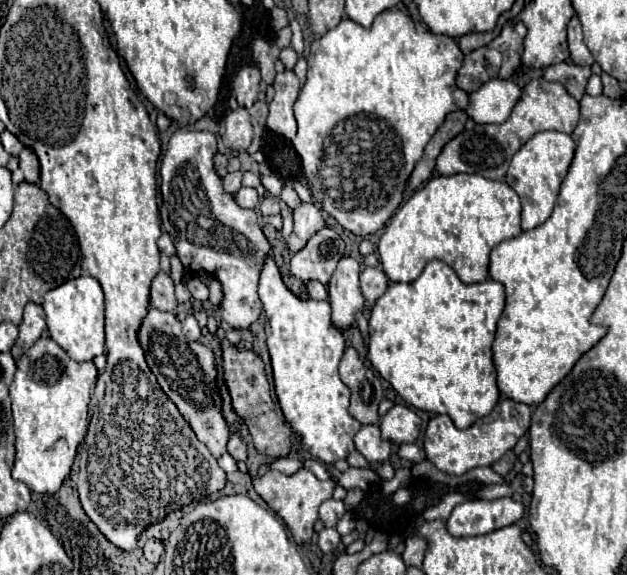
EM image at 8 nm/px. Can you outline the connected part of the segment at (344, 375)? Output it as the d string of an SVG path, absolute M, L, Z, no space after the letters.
M346 348L340 360L340 378L352 392L350 414L360 424L378 424L378 404L384 398L378 374L368 368L354 348Z

